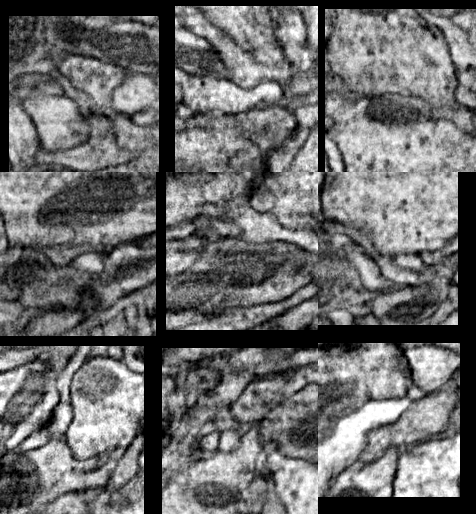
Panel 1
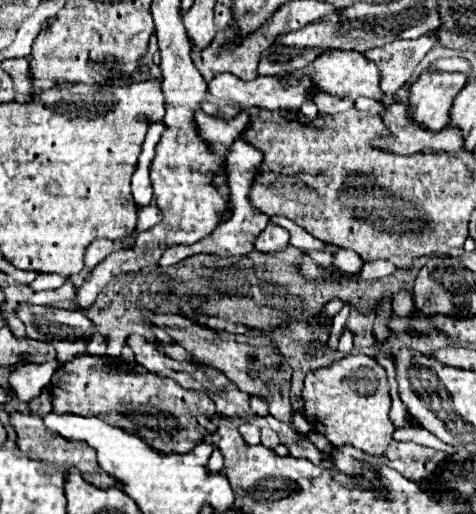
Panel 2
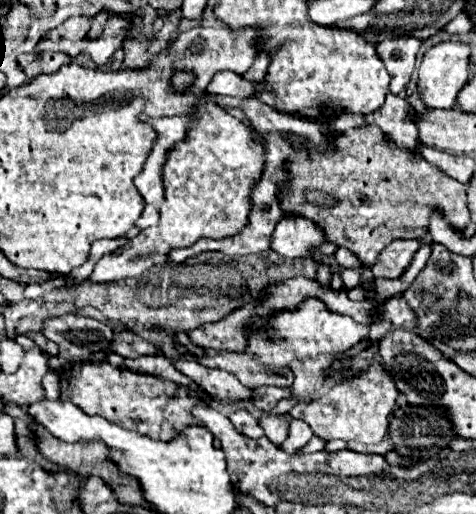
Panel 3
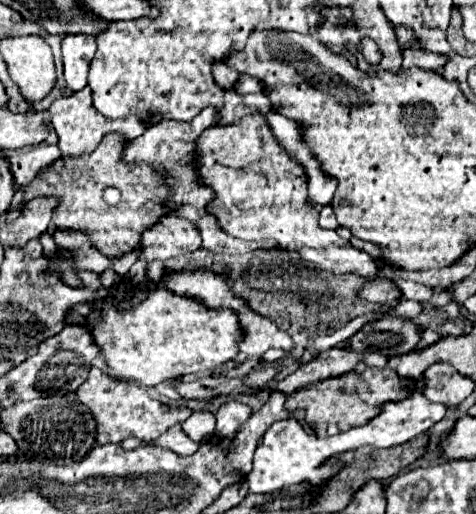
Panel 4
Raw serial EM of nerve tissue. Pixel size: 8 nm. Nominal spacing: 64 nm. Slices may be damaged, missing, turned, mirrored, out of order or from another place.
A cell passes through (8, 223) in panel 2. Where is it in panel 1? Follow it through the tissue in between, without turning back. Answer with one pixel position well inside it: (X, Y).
(412, 173)

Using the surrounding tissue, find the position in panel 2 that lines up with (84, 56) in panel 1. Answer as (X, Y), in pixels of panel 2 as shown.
(400, 41)

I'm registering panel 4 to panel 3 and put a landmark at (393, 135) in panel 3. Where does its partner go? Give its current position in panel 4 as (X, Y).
(82, 135)

